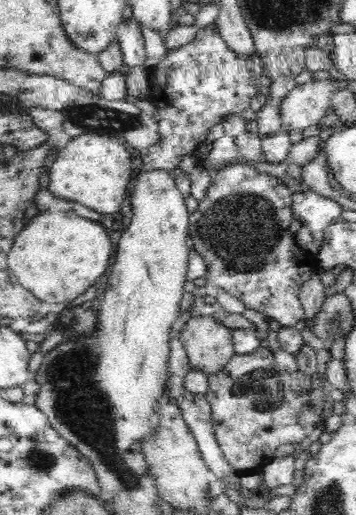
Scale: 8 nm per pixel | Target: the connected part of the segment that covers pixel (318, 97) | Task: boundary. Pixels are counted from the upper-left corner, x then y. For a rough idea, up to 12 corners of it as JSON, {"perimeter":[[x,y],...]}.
{"perimeter":[[326,75],[297,84],[279,107],[281,129],[319,124],[338,84]]}

